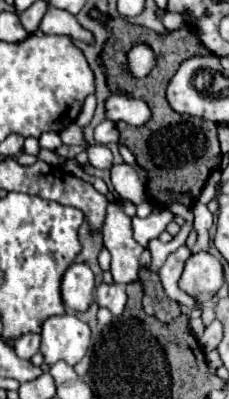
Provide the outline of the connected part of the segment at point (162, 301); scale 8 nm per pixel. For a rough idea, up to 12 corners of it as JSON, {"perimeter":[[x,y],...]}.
{"perimeter":[[142,269],[142,305],[170,323],[180,305],[164,293],[158,273]]}

